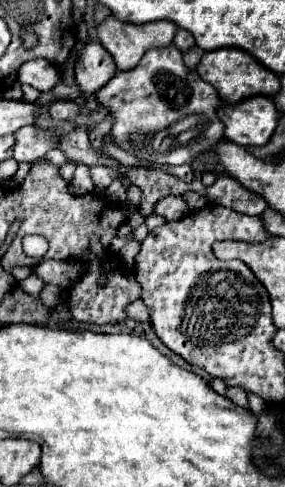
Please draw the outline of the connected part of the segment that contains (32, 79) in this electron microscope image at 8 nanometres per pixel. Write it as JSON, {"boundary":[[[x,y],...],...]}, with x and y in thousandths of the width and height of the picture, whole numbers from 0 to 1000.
{"boundary":[[[126,121],[126,125],[84,129],[63,142],[63,166],[98,170],[133,187],[175,187],[211,166],[211,158],[182,129],[154,125],[154,121]]]}

